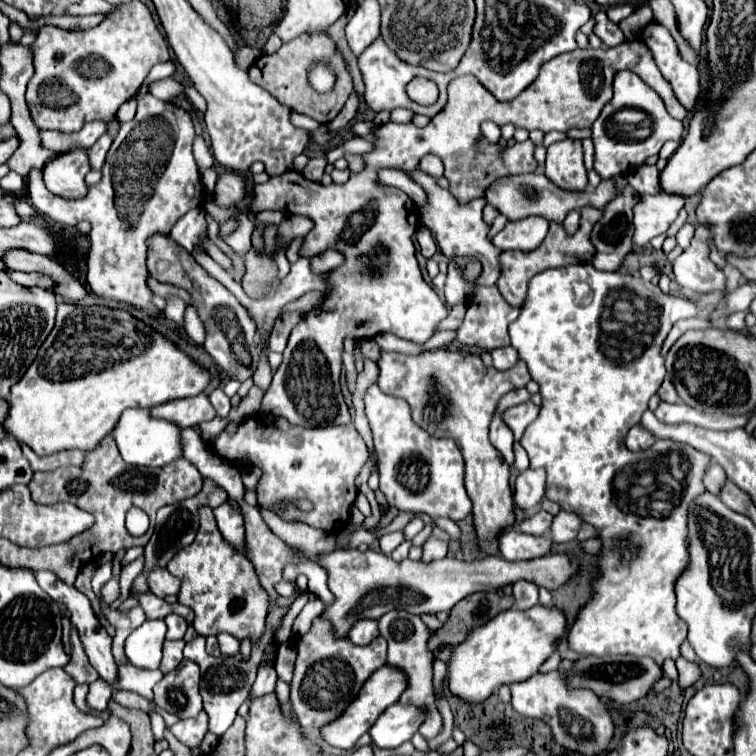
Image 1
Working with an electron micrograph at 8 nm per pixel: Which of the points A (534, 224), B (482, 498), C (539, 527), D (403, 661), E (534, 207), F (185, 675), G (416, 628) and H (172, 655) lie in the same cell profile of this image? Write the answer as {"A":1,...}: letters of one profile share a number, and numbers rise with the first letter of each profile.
{"A":1,"B":2,"C":3,"D":4,"E":5,"F":6,"G":4,"H":7}

